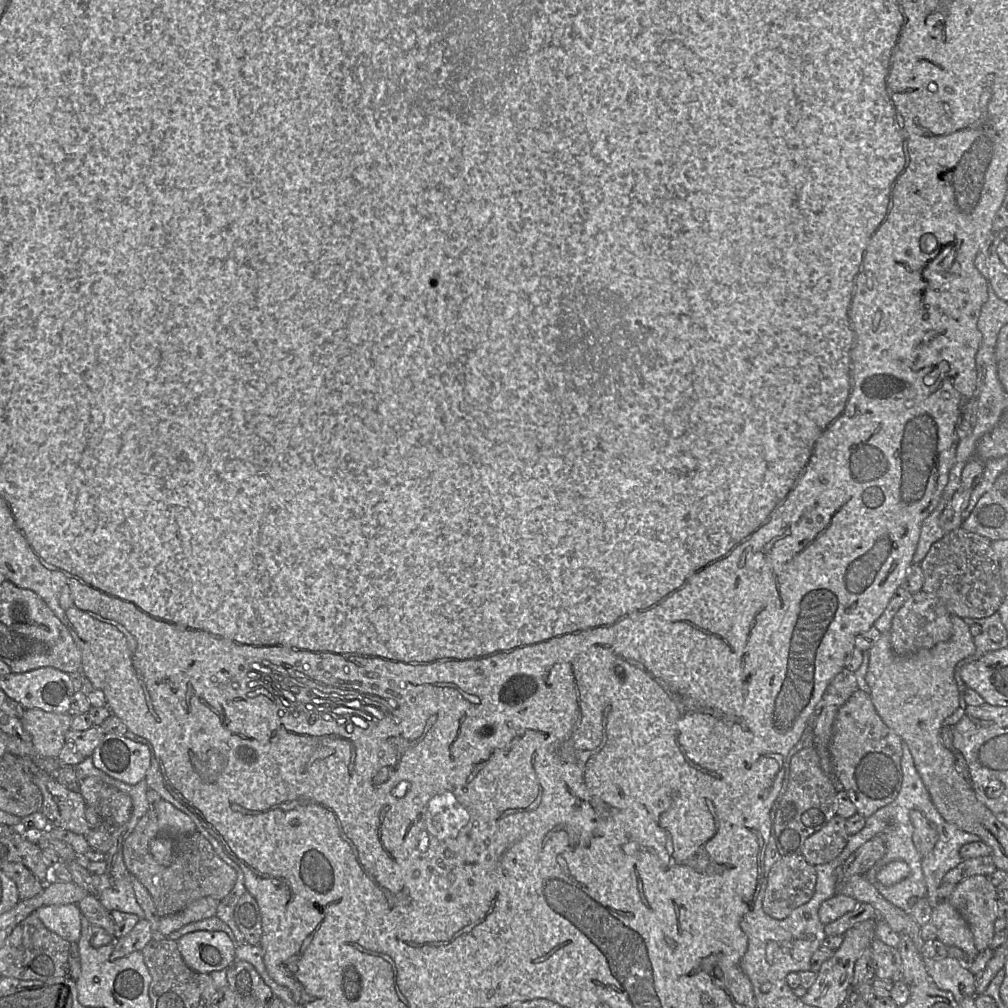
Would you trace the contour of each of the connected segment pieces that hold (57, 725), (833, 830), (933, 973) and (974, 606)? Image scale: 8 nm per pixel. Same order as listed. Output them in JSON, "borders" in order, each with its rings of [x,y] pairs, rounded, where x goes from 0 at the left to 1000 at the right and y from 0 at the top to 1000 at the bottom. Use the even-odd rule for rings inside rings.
{"borders":[[[[25,703],[24,708],[20,712],[23,722],[31,729],[33,739],[37,750],[56,752],[58,751],[64,736],[64,730],[70,723],[70,716],[72,710],[64,708],[57,708],[53,706],[46,706],[41,703]]],[[[828,809],[820,817],[799,833],[795,848],[807,859],[821,856],[837,842],[841,830],[839,813]]],[[[938,948],[937,950],[916,950],[918,961],[928,977],[945,986],[952,995],[958,989],[968,987],[968,968],[962,963],[959,955]]],[[[951,523],[926,539],[913,561],[916,568],[915,586],[931,593],[943,611],[979,613],[990,606],[999,582],[995,579],[992,561],[980,534]]]]}

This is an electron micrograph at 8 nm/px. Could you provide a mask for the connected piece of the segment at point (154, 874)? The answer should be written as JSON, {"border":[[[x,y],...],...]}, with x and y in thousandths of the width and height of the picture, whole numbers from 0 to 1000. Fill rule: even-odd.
{"border":[[[148,803],[124,833],[122,837],[122,850],[128,866],[135,870],[150,888],[159,911],[179,905],[196,892],[209,890],[219,893],[227,887],[234,876],[235,868],[233,863],[215,848],[208,835],[197,824],[173,831],[171,855],[167,859],[157,856],[149,846],[149,835],[158,828],[159,822],[155,805],[154,803]]]}

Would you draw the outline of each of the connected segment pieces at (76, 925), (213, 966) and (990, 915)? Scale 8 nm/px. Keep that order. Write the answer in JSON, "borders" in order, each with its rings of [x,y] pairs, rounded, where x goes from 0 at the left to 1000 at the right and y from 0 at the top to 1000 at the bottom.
{"borders":[[[[75,897],[51,898],[34,906],[51,925],[69,936],[76,935],[80,925],[80,905]]],[[[194,924],[175,934],[184,956],[197,965],[225,961],[233,952],[233,938],[219,924]]],[[[967,868],[950,876],[940,892],[960,916],[971,944],[981,940],[987,927],[990,891],[990,883],[981,872],[978,869]]]]}

